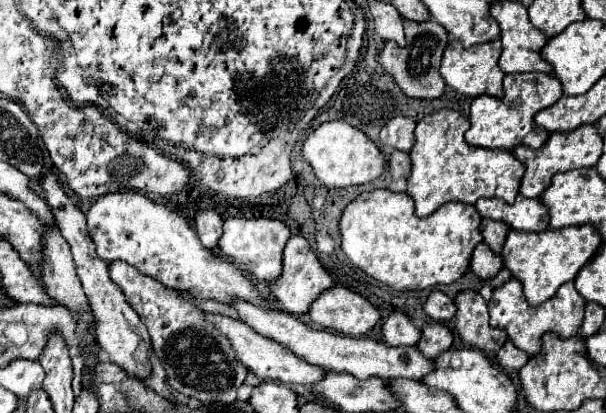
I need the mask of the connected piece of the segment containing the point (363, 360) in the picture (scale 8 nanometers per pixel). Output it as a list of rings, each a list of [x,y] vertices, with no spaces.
[[[232,299],[230,307],[240,315],[240,321],[250,325],[256,333],[270,337],[274,341],[280,341],[280,345],[284,345],[286,349],[292,349],[292,353],[296,353],[296,357],[308,361],[310,365],[318,365],[322,369],[346,371],[360,379],[404,377],[404,379],[416,379],[416,381],[420,381],[426,373],[430,373],[434,369],[432,361],[426,359],[416,347],[388,347],[370,337],[352,339],[352,337],[344,337],[338,333],[330,333],[330,331],[318,331],[318,329],[304,325],[294,315],[288,315],[288,313],[276,311],[276,309],[264,309],[264,307],[252,305],[250,301],[244,301],[244,299]]]

